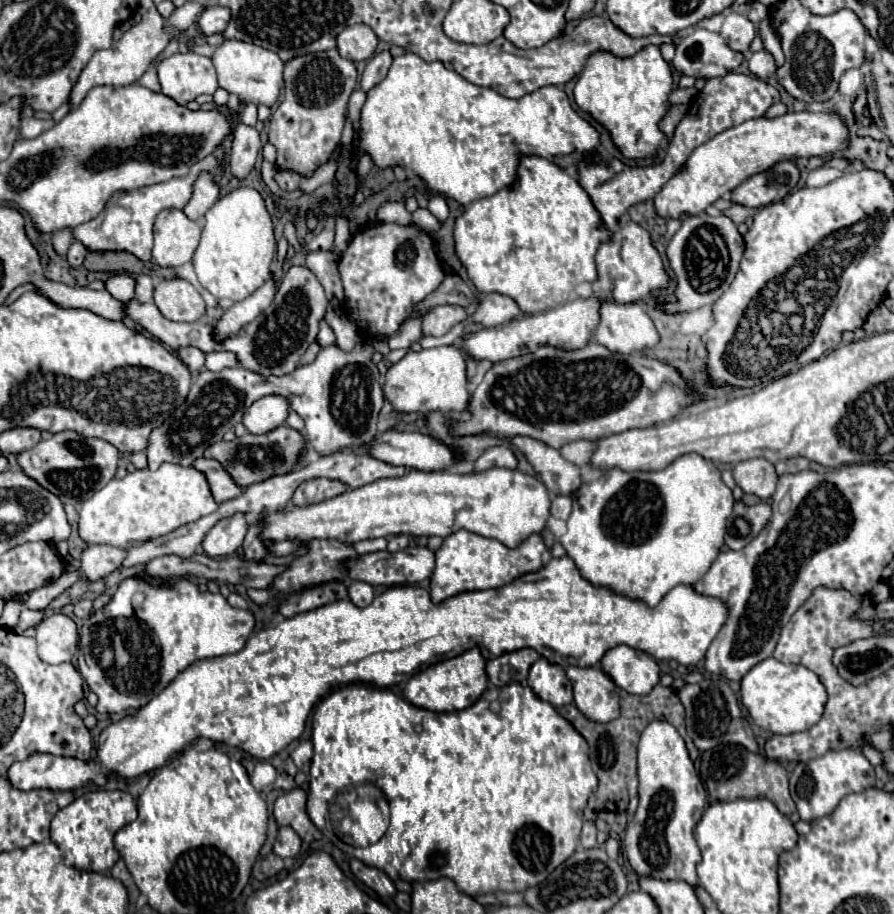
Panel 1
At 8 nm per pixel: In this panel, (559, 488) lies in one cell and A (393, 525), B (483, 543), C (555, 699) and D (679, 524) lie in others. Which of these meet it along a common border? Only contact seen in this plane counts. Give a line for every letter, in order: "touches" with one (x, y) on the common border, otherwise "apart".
A: touches (544, 485)
B: apart
C: apart
D: touches (578, 488)

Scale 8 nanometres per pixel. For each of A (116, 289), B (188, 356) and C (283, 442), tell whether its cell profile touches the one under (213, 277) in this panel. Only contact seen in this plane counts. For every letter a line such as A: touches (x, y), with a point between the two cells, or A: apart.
A: apart
B: apart
C: apart

